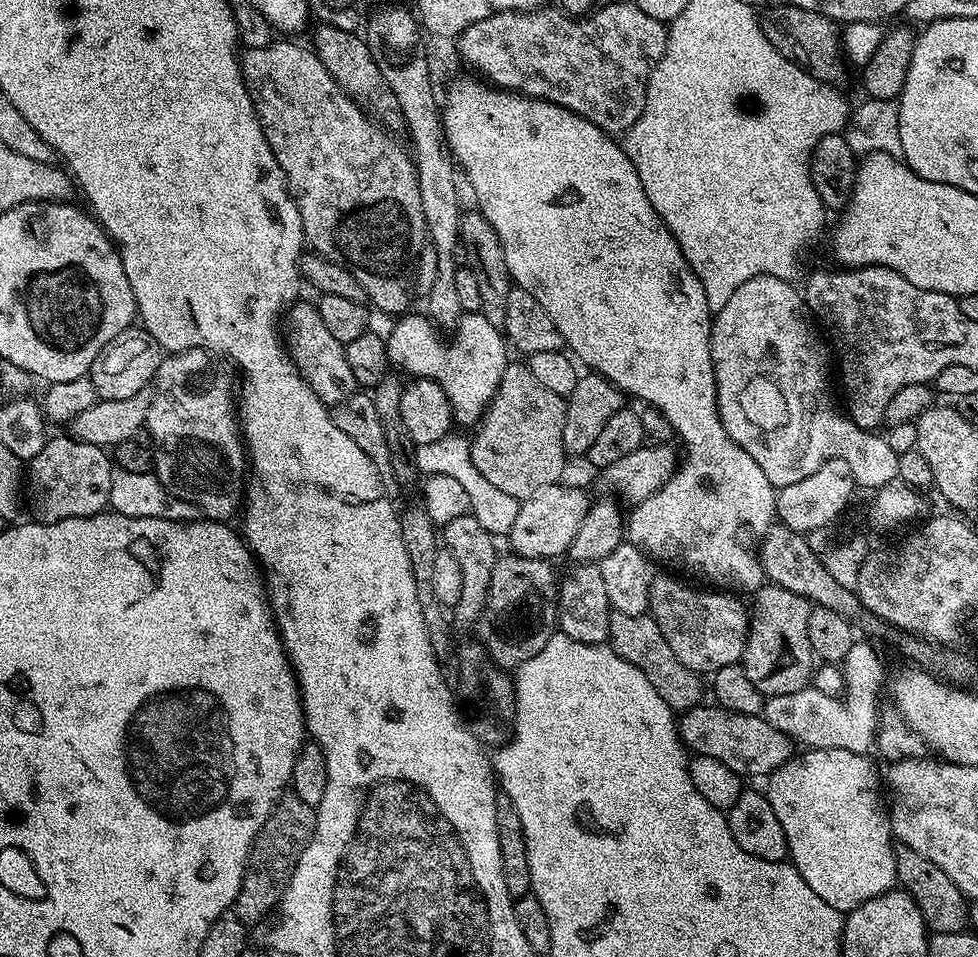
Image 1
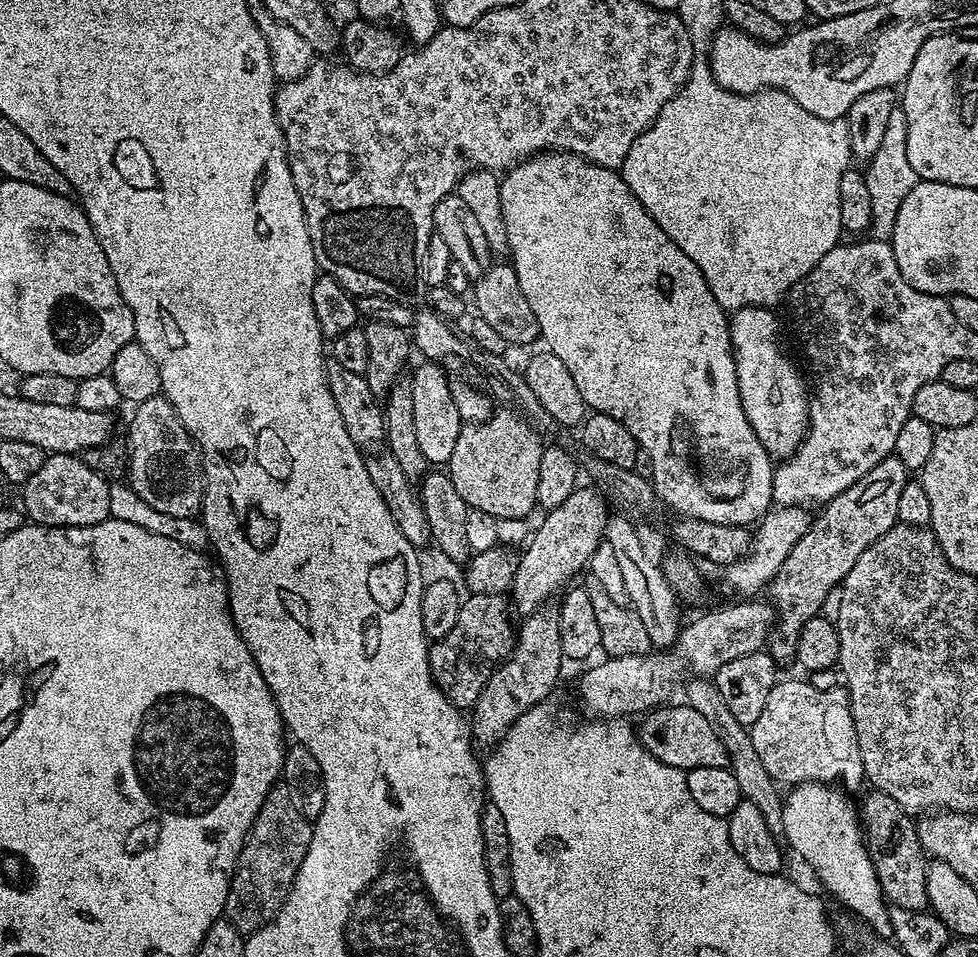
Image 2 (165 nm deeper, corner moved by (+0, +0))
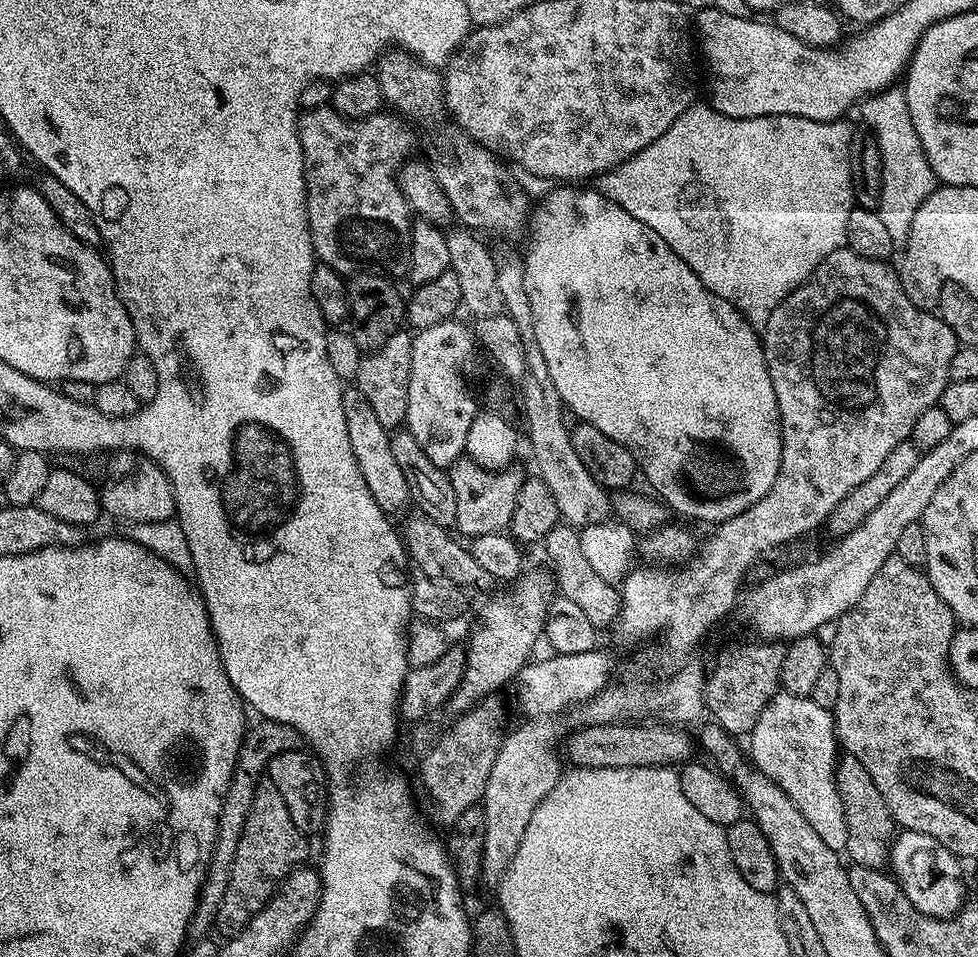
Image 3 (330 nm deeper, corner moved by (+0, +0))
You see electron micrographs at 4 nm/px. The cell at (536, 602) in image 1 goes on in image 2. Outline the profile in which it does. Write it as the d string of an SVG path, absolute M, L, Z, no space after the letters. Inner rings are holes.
M499 592L469 595L461 603L454 630L429 647L432 680L454 707L471 709L492 676L492 671L511 654L516 644L517 629L514 624L512 628L512 616L508 608L510 610L509 597Z

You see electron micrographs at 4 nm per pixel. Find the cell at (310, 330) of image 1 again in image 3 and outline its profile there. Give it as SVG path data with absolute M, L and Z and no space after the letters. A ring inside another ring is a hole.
M355 386L344 388L342 410L346 410L346 430L350 433L350 450L354 450L354 462L358 462L358 470L362 470L362 478L366 478L366 486L370 486L374 502L378 502L378 506L382 506L382 510L389 514L403 513L409 507L408 500L410 504L408 473L402 470L402 466L398 466L390 450L389 429L378 422L374 406L362 398L360 389Z

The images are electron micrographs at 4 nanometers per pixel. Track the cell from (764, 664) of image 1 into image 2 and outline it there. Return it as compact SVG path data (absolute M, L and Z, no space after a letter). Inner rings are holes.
M895 454L887 456L874 466L874 470L854 482L854 486L842 490L842 494L815 513L810 530L806 530L794 550L786 554L786 562L782 562L778 574L774 574L766 589L767 599L774 609L774 623L768 634L766 651L773 660L791 661L795 657L802 626L806 626L810 618L821 615L830 590L841 587L846 574L854 570L854 562L858 562L858 558L862 558L882 534L898 523L898 497L909 479L909 469L902 466L900 459Z

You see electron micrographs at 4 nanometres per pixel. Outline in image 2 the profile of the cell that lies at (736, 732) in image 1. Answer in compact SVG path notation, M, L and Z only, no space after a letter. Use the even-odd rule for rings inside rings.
M686 702L672 704L669 708L657 706L643 717L644 720L638 724L638 735L642 746L650 750L660 762L666 762L666 766L675 768L697 768L698 766L722 766L729 767L728 751L722 746L722 738L714 732L714 726L698 714Z

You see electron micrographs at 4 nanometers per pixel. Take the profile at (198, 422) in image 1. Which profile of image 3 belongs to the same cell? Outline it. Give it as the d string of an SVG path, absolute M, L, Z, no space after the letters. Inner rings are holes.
M121 450L111 457L108 476L99 485L100 506L116 520L128 520L138 524L171 520L176 514L174 490L170 478L155 464L149 456L141 452Z

